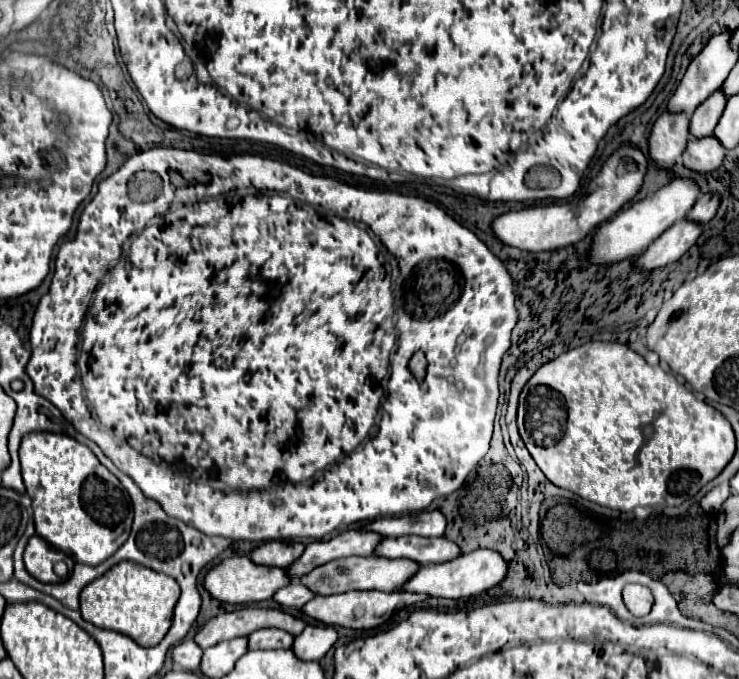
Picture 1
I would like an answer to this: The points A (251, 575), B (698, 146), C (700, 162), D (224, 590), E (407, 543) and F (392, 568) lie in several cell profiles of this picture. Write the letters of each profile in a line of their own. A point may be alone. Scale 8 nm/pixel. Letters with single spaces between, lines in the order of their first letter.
A D
B C
E
F

